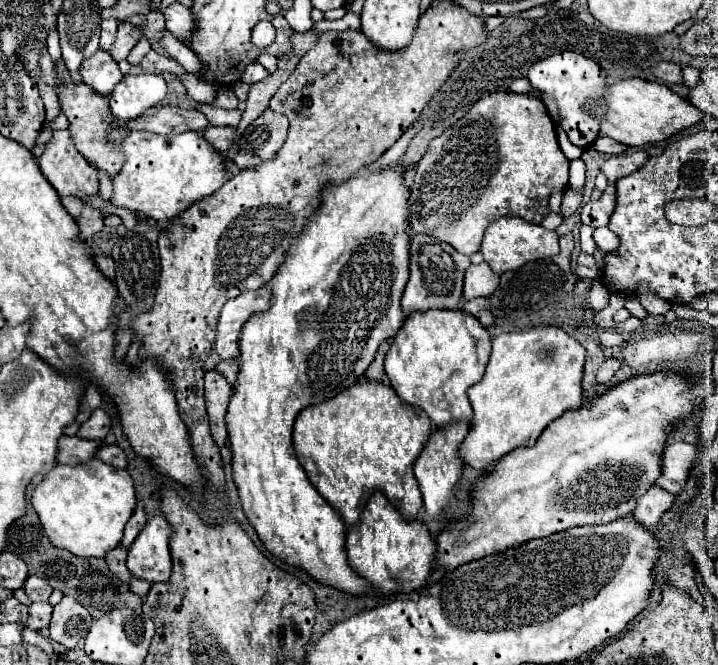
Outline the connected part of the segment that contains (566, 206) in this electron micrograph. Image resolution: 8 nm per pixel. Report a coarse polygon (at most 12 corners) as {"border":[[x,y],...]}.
{"border":[[568,187],[562,195],[562,217],[570,217],[582,203],[582,191]]}

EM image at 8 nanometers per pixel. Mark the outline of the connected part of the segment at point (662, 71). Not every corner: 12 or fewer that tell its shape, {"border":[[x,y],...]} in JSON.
{"border":[[674,63],[654,65],[654,77],[670,85],[682,83],[682,71]]}

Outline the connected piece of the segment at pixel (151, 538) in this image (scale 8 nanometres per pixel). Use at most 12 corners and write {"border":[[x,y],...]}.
{"border":[[154,517],[128,551],[128,569],[170,581],[170,525]]}

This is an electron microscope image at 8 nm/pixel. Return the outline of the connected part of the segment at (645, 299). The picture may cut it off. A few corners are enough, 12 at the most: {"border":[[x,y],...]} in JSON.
{"border":[[654,293],[638,295],[642,307],[652,315],[664,315],[670,303]]}

